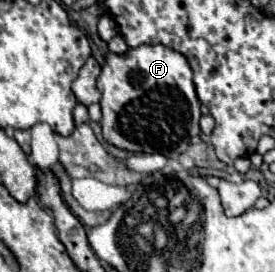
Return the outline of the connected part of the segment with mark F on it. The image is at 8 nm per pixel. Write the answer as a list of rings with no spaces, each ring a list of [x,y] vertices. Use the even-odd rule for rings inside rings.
[[[141,45],[127,49],[123,55],[107,53],[97,87],[103,93],[103,137],[111,145],[127,151],[177,157],[185,153],[191,143],[199,141],[201,103],[195,95],[191,67],[181,53],[165,45]]]

